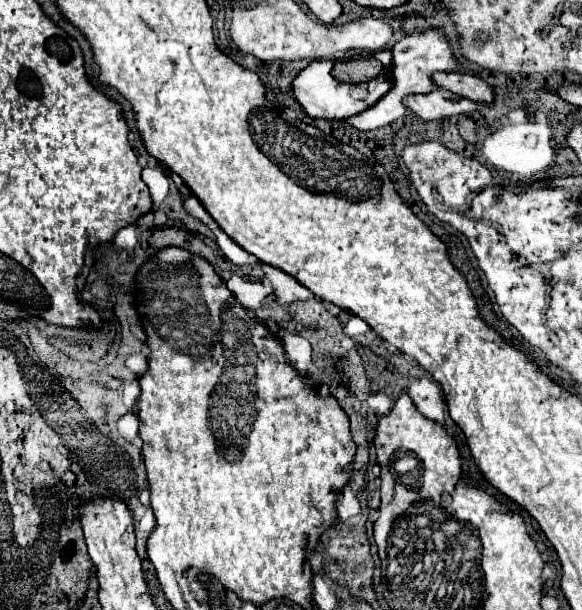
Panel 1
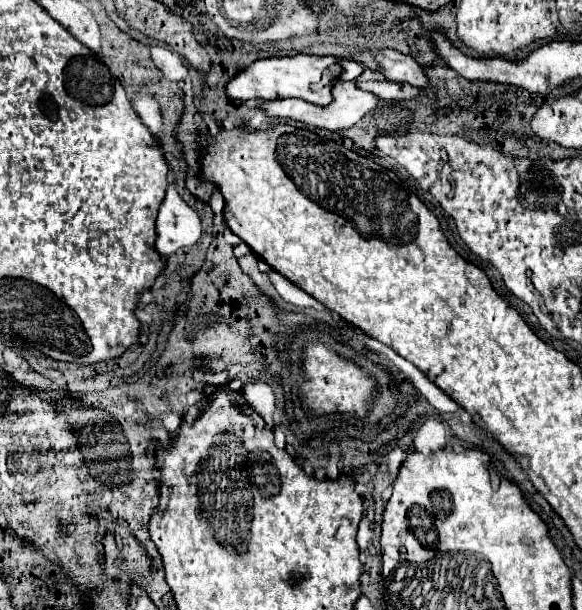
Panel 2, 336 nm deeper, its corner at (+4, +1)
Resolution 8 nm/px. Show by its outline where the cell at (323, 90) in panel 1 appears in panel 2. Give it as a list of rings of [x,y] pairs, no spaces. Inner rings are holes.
[[[294,55],[294,57],[268,57],[268,59],[258,59],[254,63],[250,63],[246,69],[238,71],[230,83],[226,85],[226,95],[230,99],[238,99],[238,101],[248,101],[248,99],[286,99],[286,97],[298,97],[304,99],[308,103],[316,103],[316,105],[328,105],[332,101],[332,93],[330,93],[330,85],[322,85],[322,73],[330,67],[330,65],[340,65],[342,73],[340,77],[344,81],[354,81],[364,69],[362,65],[358,65],[352,59],[338,59],[334,56],[318,56],[318,55]]]

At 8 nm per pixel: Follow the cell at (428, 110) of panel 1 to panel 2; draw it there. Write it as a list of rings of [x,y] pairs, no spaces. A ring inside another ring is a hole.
[[[358,81],[360,89],[370,91],[372,95],[394,101],[394,99],[414,99],[418,95],[418,87],[408,83],[394,83],[394,81]]]

